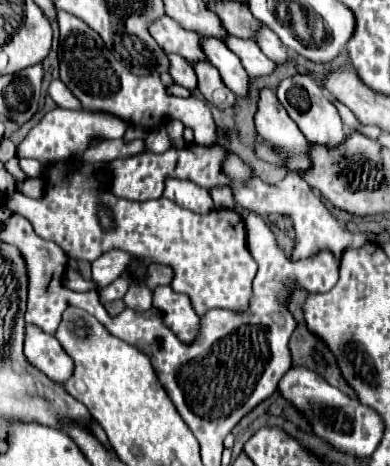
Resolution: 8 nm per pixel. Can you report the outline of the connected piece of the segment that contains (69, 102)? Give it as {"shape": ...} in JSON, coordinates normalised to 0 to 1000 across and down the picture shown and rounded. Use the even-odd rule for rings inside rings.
{"shape":[[[138,170],[138,174],[128,178],[128,187],[123,187],[123,204],[138,212],[138,221],[144,221],[149,230],[159,225],[159,234],[205,234],[200,212],[185,208],[179,191],[174,191],[159,174],[149,174],[149,170]]]}

